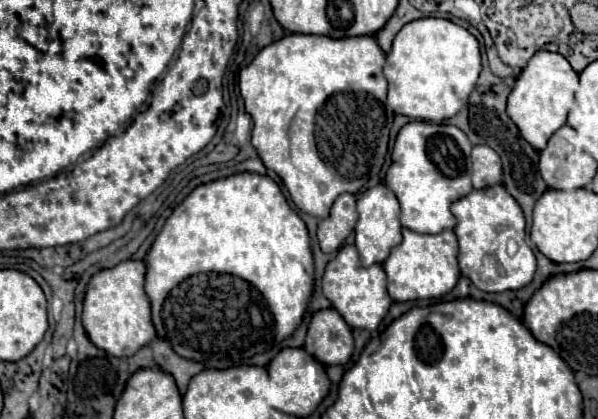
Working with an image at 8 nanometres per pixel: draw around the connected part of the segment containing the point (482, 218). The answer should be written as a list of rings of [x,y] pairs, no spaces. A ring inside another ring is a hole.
[[[502,185],[470,191],[452,205],[452,213],[458,221],[454,233],[460,243],[458,261],[464,277],[486,293],[514,291],[532,283],[536,257],[526,245],[526,221],[516,199]],[[510,243],[516,245],[514,253],[508,251]]]

